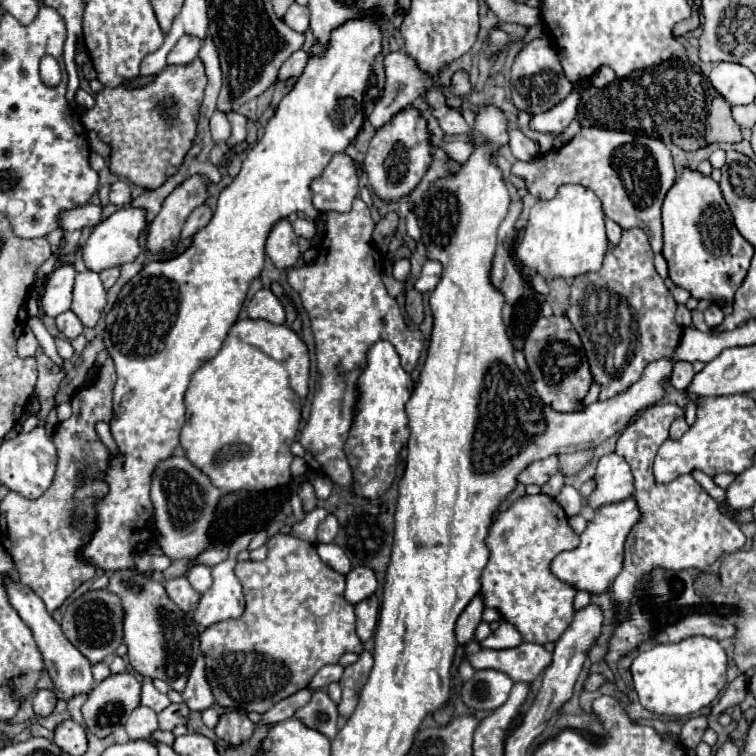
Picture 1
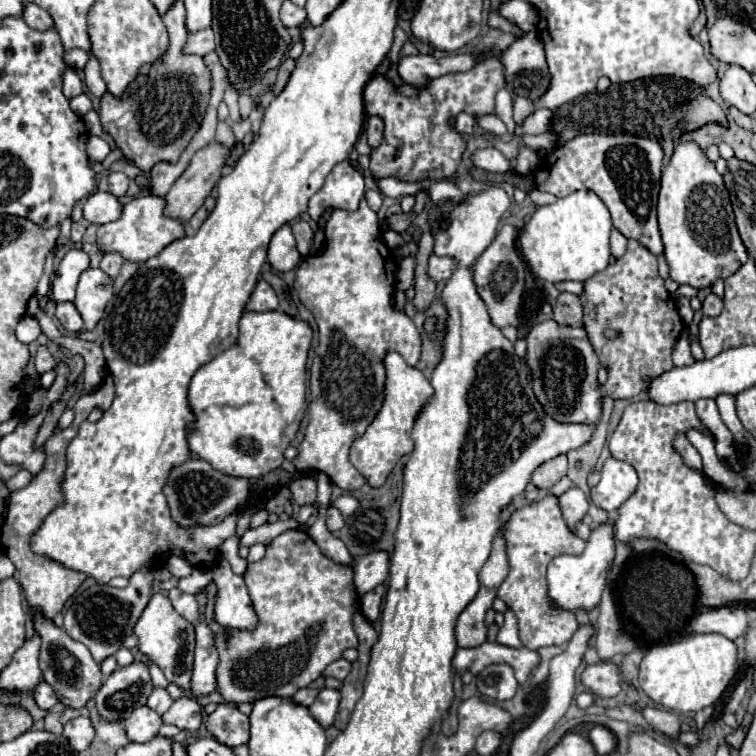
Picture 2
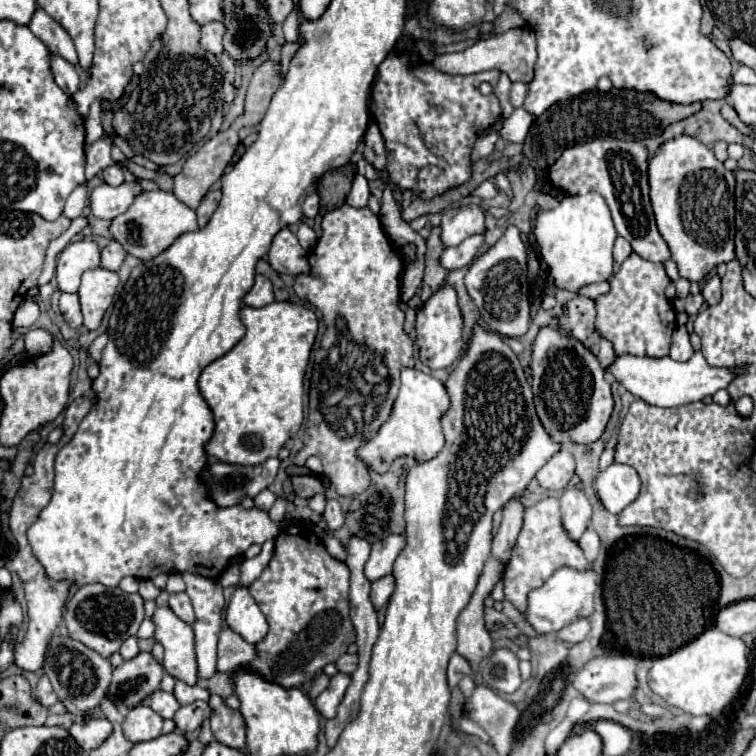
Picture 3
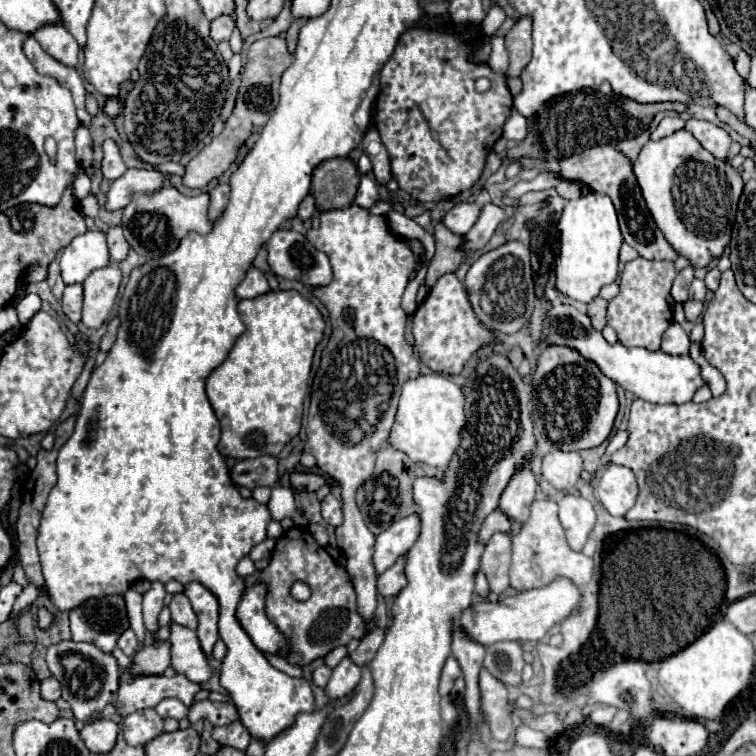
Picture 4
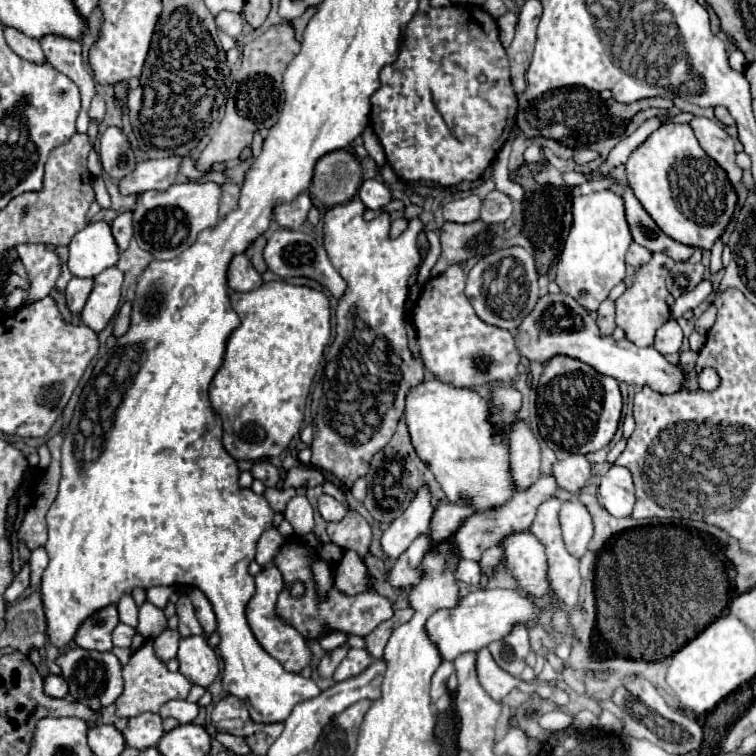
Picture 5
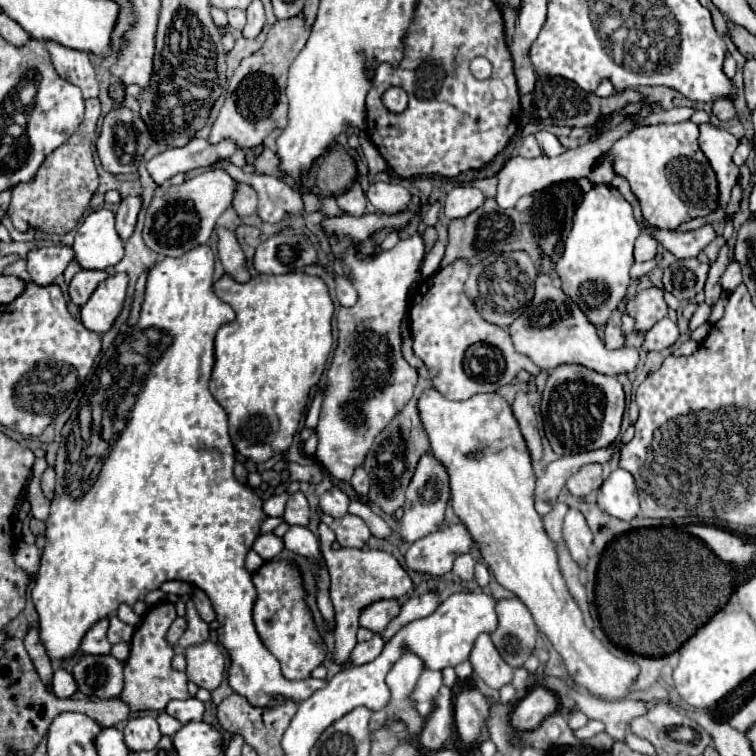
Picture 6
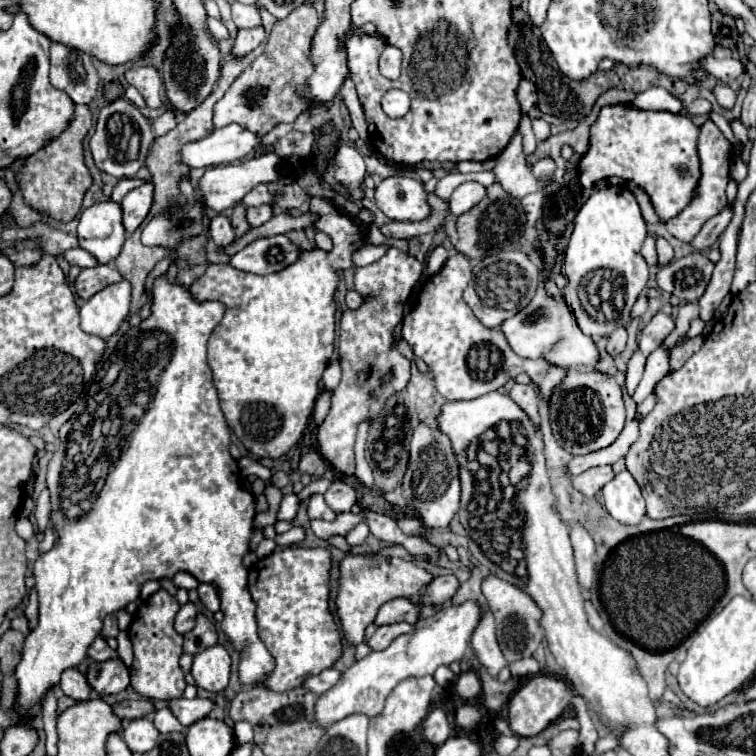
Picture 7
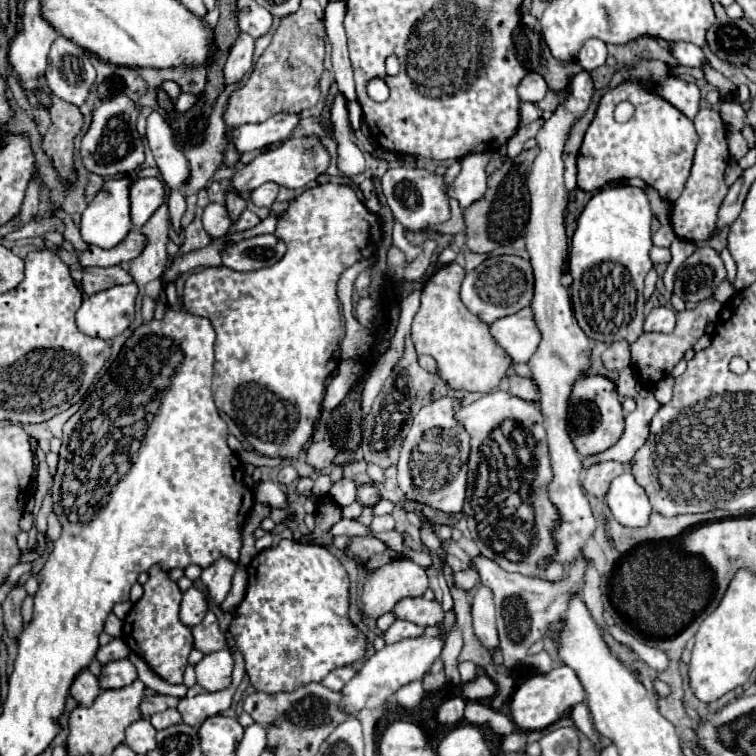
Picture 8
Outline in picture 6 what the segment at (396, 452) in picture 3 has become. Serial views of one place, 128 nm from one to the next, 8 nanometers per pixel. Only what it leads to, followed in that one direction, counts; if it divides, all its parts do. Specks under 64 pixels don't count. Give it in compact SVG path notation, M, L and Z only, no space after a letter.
M428 388L418 398L418 414L434 458L448 472L450 504L462 524L466 524L466 528L470 530L482 556L488 558L486 564L490 566L498 584L514 592L526 604L536 620L538 630L550 638L550 642L562 656L566 670L576 686L586 688L592 696L598 696L602 700L624 698L630 684L638 676L638 664L626 658L616 658L594 638L594 634L584 626L580 608L566 590L564 578L558 568L556 548L552 546L548 534L544 534L542 516L534 510L532 490L536 484L536 476L532 470L532 460L528 458L528 448L524 446L524 438L520 434L520 428L516 426L516 418L508 402L500 394L474 394L468 400L456 402L444 398L438 390Z

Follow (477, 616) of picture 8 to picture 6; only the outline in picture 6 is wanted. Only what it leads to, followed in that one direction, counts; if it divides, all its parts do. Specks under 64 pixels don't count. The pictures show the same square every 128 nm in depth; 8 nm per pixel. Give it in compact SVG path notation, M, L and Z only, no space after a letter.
M480 634L480 638L474 644L474 650L470 654L472 668L480 680L492 690L500 690L506 684L512 684L514 670L496 654L496 648L492 646L492 640L488 634Z

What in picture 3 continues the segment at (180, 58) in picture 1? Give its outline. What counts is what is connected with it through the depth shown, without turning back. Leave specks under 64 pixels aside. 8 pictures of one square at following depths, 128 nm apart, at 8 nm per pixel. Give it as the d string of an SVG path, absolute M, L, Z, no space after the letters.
M210 22L202 26L200 34L200 46L214 56L222 54L222 36L224 36L224 24L222 22Z

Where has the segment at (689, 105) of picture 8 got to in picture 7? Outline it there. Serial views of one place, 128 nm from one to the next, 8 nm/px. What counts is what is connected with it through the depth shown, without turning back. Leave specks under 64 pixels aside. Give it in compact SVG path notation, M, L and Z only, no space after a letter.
M650 88L650 90L646 90L646 92L642 92L642 94L638 94L634 98L632 108L638 108L638 110L654 110L654 112L666 110L666 112L678 114L682 110L682 104L670 92L666 92L664 88Z

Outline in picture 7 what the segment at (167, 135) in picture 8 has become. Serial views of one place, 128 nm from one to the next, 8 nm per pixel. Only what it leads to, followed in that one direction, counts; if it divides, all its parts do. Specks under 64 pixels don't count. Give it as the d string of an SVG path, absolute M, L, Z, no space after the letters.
M142 64L142 66L130 68L124 72L124 78L128 84L138 88L138 92L144 96L150 108L162 106L162 78L154 66Z

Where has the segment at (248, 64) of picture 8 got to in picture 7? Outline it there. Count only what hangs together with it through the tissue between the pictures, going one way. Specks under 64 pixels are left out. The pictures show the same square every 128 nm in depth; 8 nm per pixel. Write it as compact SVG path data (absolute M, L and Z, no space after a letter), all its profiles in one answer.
M262 26L248 28L248 30L238 30L236 46L234 46L236 56L244 56L244 54L252 52L262 40L264 40L264 28Z

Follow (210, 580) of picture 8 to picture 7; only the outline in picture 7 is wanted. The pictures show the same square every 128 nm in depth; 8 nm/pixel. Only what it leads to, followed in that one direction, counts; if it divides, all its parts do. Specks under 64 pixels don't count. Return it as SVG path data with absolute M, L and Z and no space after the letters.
M200 584L200 586L198 586L198 598L200 598L200 602L206 606L206 610L210 610L212 614L218 612L220 600L218 600L216 588L214 588L212 584Z

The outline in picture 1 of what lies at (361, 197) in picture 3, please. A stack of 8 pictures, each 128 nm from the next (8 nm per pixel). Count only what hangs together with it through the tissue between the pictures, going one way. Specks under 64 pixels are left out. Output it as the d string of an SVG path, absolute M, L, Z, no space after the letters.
M336 154L322 176L310 184L314 208L320 212L348 212L358 194L358 176L354 160L348 154Z

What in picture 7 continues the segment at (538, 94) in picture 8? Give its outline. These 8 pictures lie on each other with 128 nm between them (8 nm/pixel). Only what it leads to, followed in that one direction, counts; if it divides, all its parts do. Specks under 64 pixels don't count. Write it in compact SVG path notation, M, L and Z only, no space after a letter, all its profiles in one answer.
M524 78L518 86L518 102L522 106L522 112L528 112L536 104L536 98L538 98L536 86L532 86L532 82Z

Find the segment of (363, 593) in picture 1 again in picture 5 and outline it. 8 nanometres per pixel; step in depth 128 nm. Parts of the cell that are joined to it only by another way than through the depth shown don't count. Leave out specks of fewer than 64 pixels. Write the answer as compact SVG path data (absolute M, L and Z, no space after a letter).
M420 488L416 498L410 502L408 510L404 510L404 514L400 518L396 518L388 530L384 530L382 534L382 550L388 558L396 560L408 546L412 540L416 540L418 536L428 532L428 522L432 518L432 500L430 500L430 490L428 488Z

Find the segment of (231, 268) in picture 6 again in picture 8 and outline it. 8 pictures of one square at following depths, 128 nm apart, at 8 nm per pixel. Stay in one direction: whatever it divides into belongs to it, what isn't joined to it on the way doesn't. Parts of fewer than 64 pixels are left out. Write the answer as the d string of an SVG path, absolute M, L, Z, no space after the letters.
M208 204L202 216L204 222L204 230L212 236L212 238L222 238L230 232L232 220L228 218L228 212L224 206L220 204Z

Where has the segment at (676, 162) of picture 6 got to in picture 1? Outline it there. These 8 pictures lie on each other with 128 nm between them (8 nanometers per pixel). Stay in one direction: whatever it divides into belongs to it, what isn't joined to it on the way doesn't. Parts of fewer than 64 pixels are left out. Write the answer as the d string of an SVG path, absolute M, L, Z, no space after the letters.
M684 170L662 206L664 258L676 286L688 290L696 300L710 300L718 306L734 304L734 294L746 278L754 246L740 236L732 222L720 186L696 170Z

